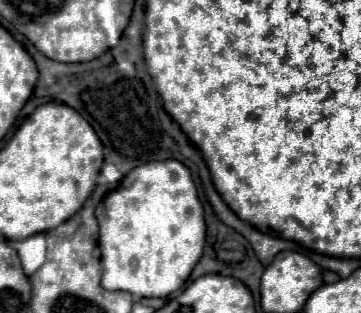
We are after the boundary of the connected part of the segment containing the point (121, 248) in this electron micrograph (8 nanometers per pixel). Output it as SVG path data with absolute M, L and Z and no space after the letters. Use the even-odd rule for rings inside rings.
M151 161L129 171L117 189L105 197L96 210L99 219L99 249L103 263L101 285L111 291L127 291L137 297L167 297L177 291L199 261L205 245L203 207L197 197L191 171L175 161Z

